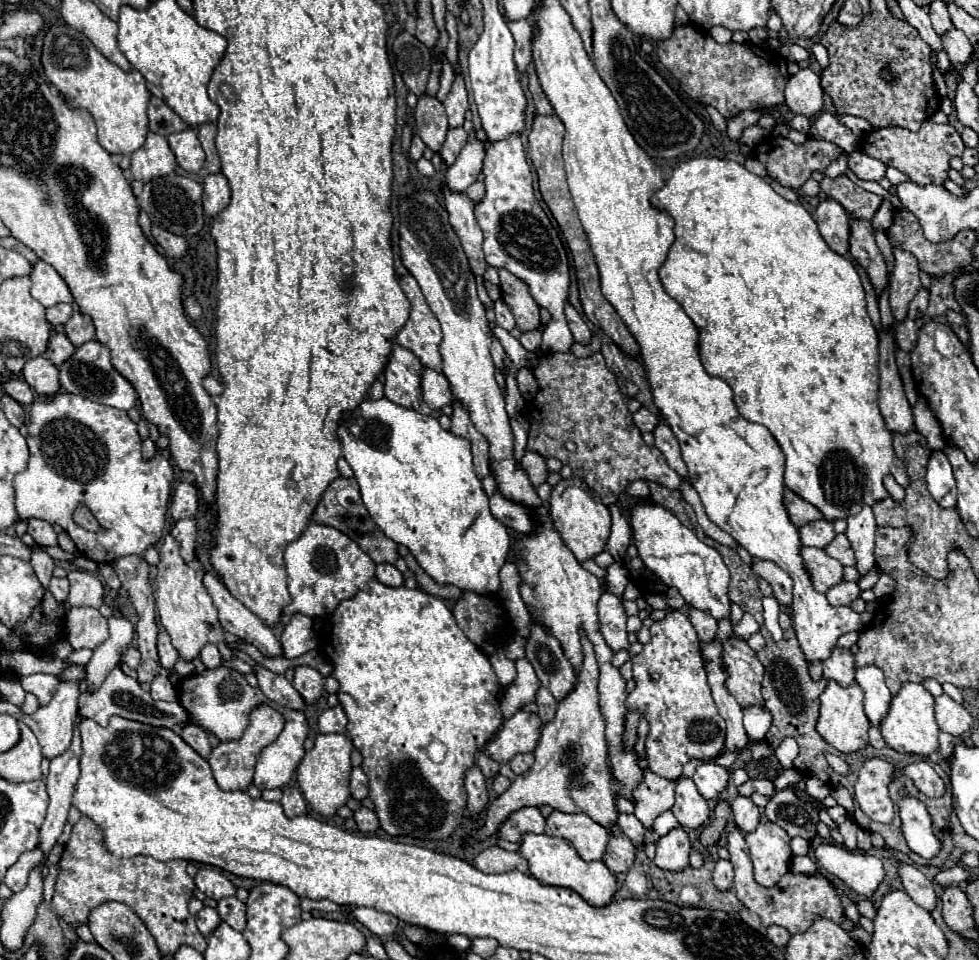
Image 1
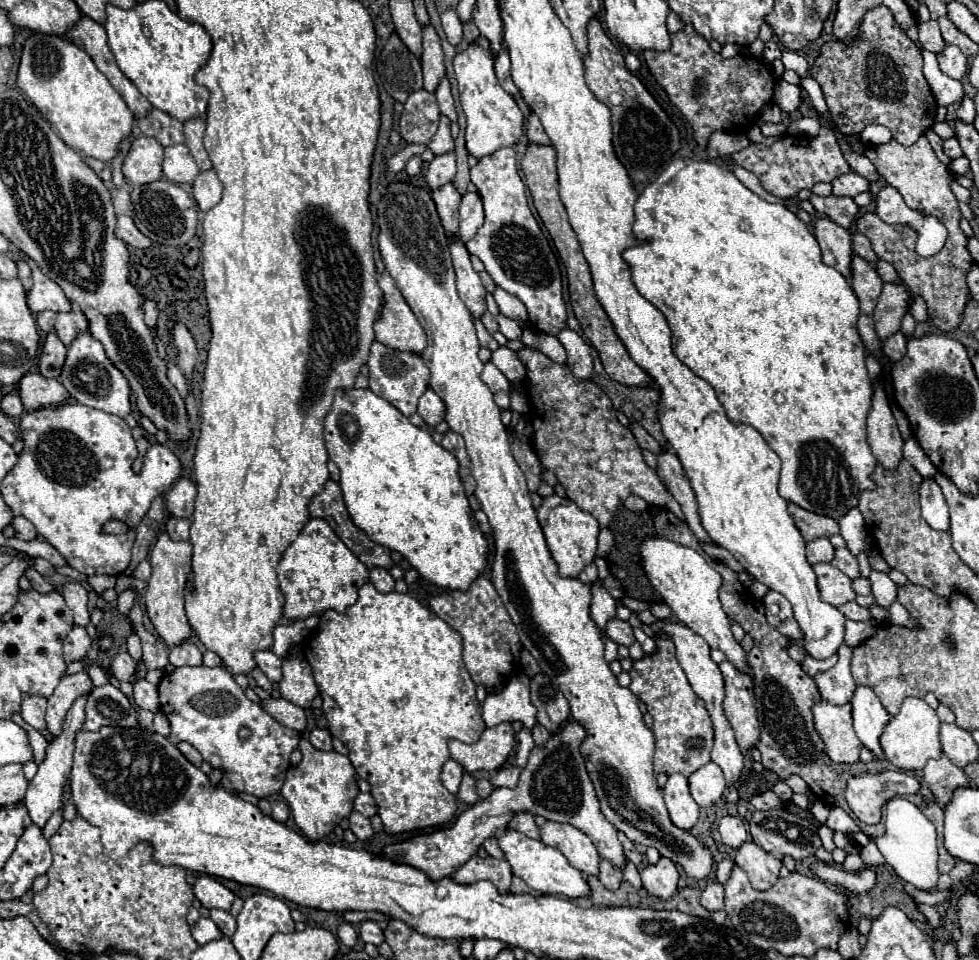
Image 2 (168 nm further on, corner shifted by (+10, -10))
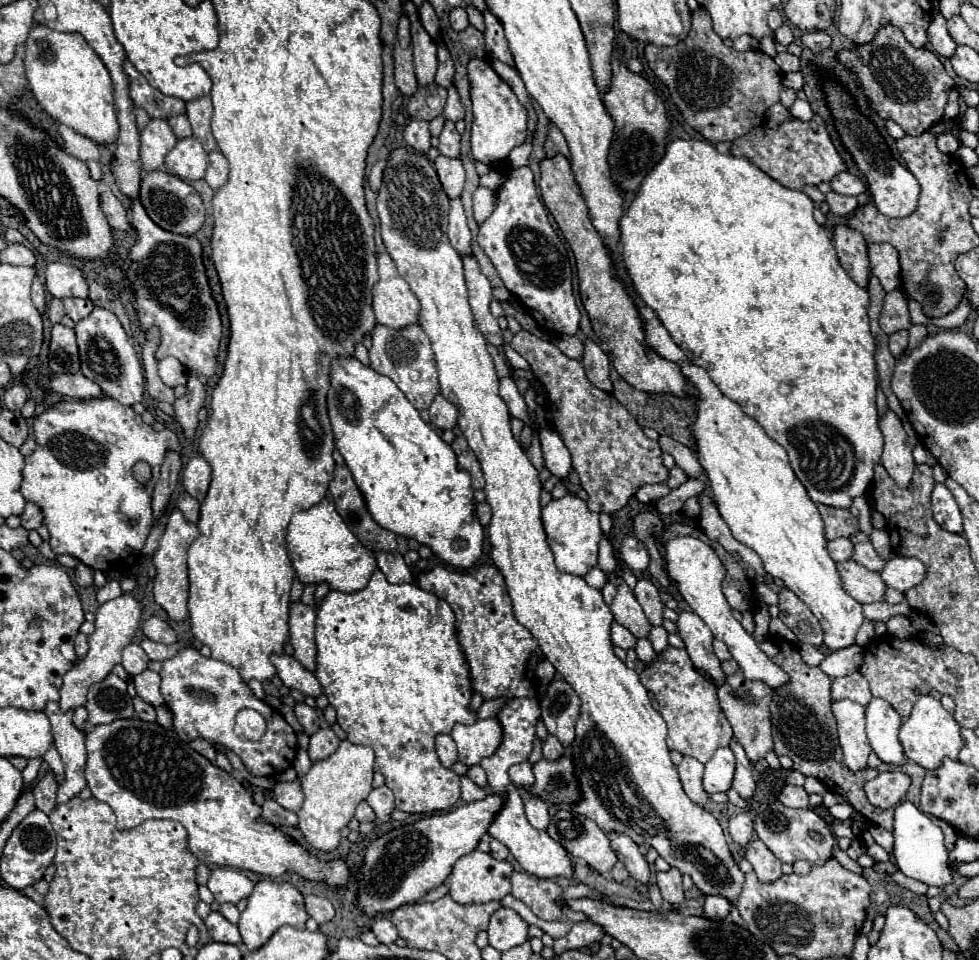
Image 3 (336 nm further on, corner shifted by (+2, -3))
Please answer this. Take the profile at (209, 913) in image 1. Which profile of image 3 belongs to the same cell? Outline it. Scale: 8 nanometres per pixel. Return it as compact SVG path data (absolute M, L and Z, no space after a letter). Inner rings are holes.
M211 913L207 919L205 919L205 925L207 925L207 931L209 931L209 937L213 941L221 941L221 943L241 943L241 935L239 935L239 929L237 925L229 923L221 913Z

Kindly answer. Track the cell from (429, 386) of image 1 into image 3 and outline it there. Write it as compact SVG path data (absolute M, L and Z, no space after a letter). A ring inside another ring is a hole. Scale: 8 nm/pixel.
M437 393L437 397L433 399L429 415L431 423L439 429L453 429L457 425L457 407L451 401L447 401L441 393Z

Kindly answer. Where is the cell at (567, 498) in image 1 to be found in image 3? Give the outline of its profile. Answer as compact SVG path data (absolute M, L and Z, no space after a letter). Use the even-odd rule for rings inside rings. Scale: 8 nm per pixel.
M575 495L551 499L543 507L543 527L545 527L547 541L555 555L555 565L559 571L583 577L591 567L597 565L597 551L599 551L599 541L603 533L599 525L599 515L591 513L583 499Z

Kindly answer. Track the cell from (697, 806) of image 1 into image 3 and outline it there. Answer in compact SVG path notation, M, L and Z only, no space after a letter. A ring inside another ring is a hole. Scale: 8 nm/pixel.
M683 757L683 761L677 767L679 771L679 779L681 785L687 793L687 797L695 803L695 805L705 805L705 801L709 799L709 795L705 793L703 785L701 785L701 777L703 777L703 763L699 763L693 757Z

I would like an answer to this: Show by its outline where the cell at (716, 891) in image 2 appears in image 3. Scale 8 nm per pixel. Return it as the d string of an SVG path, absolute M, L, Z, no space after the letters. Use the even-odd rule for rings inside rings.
M707 895L705 897L705 917L709 919L725 919L731 911L731 903L721 895Z

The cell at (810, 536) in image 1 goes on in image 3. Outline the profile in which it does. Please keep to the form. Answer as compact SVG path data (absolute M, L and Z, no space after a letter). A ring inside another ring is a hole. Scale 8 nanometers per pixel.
M845 537L829 541L827 549L829 549L829 555L833 561L847 561L847 559L851 559L851 553L853 553L853 545Z

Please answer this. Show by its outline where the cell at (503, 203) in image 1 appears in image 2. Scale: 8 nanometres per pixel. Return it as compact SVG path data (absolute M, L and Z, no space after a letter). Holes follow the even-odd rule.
M501 148L501 152L479 160L471 168L471 182L477 186L483 200L485 224L467 242L469 254L475 254L485 264L485 270L499 288L525 304L529 320L537 330L557 336L567 326L561 270L543 230L527 206L525 184L517 172L515 150Z

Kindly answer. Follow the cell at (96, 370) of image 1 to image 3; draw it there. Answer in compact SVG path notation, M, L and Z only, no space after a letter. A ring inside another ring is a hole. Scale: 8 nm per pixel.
M97 307L97 309L93 309L93 313L89 317L85 317L83 321L79 321L75 325L75 335L77 335L77 343L79 343L81 373L87 379L97 381L97 385L101 385L103 395L113 397L121 405L131 407L131 405L139 403L143 397L143 391L145 391L145 377L143 377L139 355L135 353L133 345L129 343L127 333L123 331L119 319L111 311Z

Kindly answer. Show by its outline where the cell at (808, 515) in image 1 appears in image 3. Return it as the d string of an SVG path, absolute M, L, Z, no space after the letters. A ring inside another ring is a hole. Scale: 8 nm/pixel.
M819 505L819 513L825 523L825 537L837 539L837 537L849 537L859 531L859 521L849 513L849 509L835 509L827 505Z

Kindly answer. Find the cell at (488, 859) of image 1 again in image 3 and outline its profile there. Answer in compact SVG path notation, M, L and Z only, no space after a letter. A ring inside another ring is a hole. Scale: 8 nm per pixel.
M475 849L473 853L461 857L451 871L451 897L457 903L485 903L485 901L501 901L511 893L511 873L513 865L509 861L497 861L489 853Z

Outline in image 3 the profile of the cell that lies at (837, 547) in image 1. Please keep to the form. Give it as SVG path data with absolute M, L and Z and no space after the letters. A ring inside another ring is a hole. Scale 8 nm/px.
M871 541L855 545L855 549L853 549L853 561L859 563L859 565L863 565L863 567L867 567L867 569L871 569L871 571L879 571L885 565L885 561L875 553Z

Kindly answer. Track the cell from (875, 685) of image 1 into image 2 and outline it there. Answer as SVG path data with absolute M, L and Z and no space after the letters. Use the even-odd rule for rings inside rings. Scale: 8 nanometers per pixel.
M857 686L851 704L853 704L853 724L855 724L857 738L879 760L883 760L885 754L883 754L883 748L879 746L879 736L883 734L891 716L883 708L875 692L867 686Z

